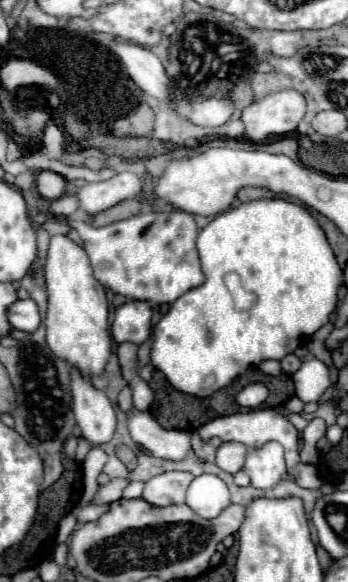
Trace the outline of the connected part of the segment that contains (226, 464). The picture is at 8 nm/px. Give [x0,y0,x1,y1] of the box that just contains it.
[216,443,248,473]

